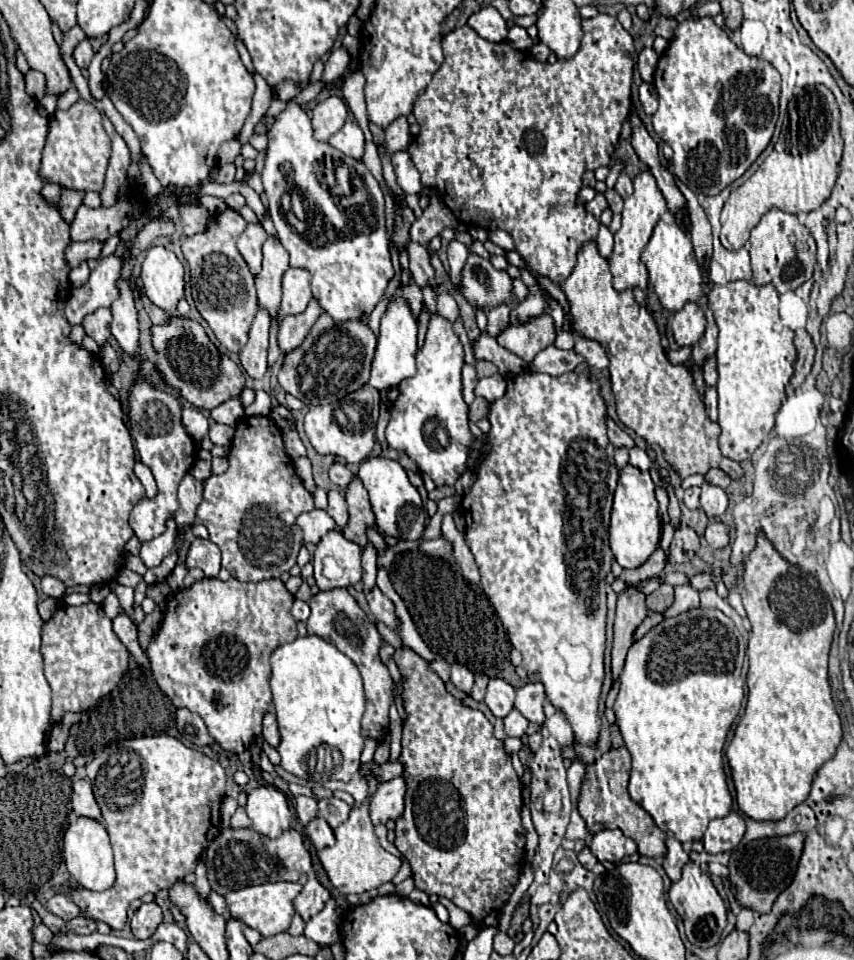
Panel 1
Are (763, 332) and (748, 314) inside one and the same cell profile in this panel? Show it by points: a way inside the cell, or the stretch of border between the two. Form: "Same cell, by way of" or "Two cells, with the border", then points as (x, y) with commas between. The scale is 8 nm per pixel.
Same cell, by way of (755, 323)

